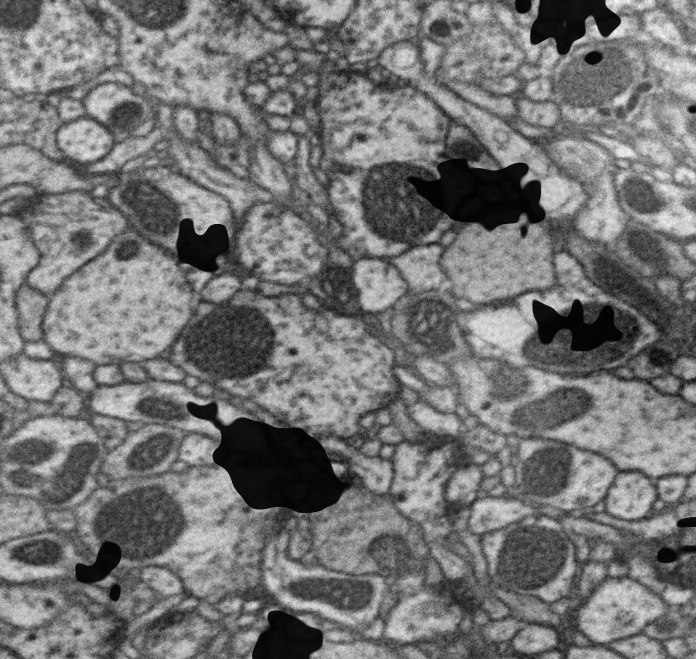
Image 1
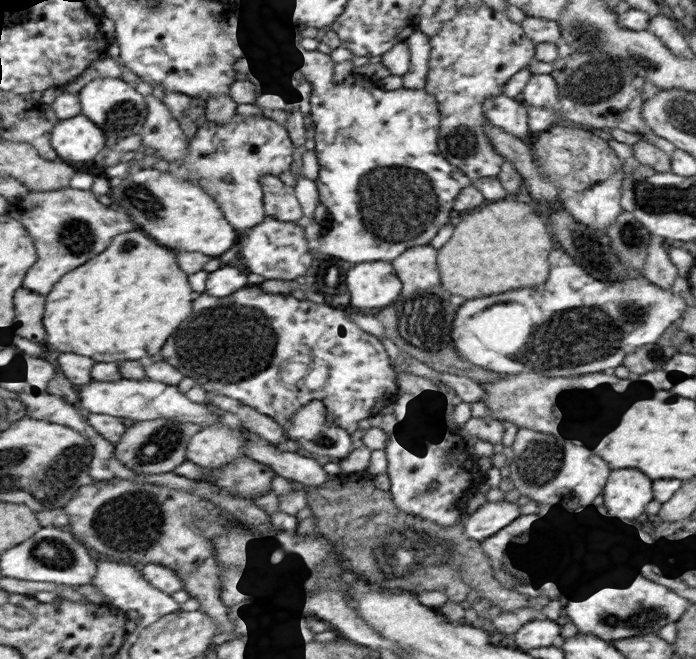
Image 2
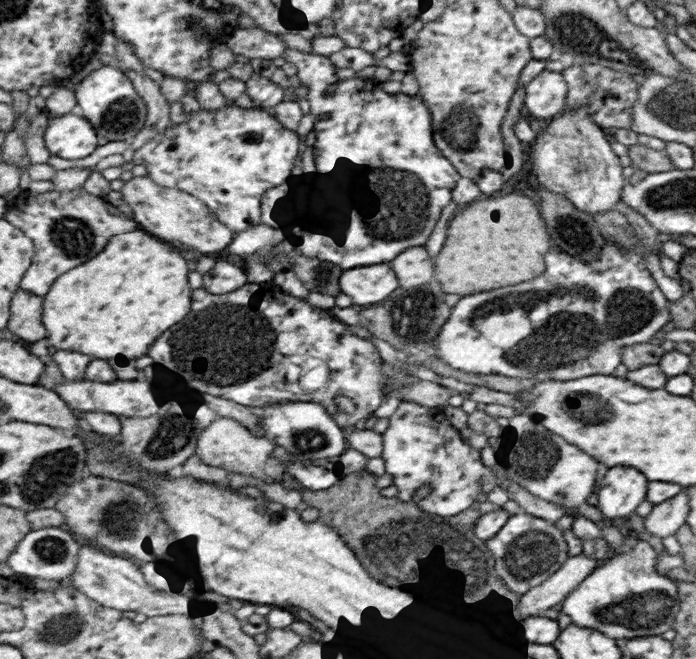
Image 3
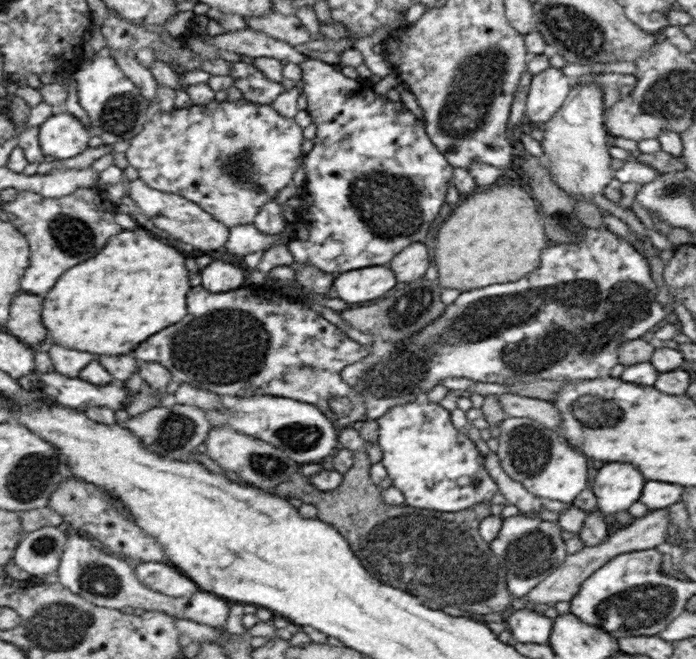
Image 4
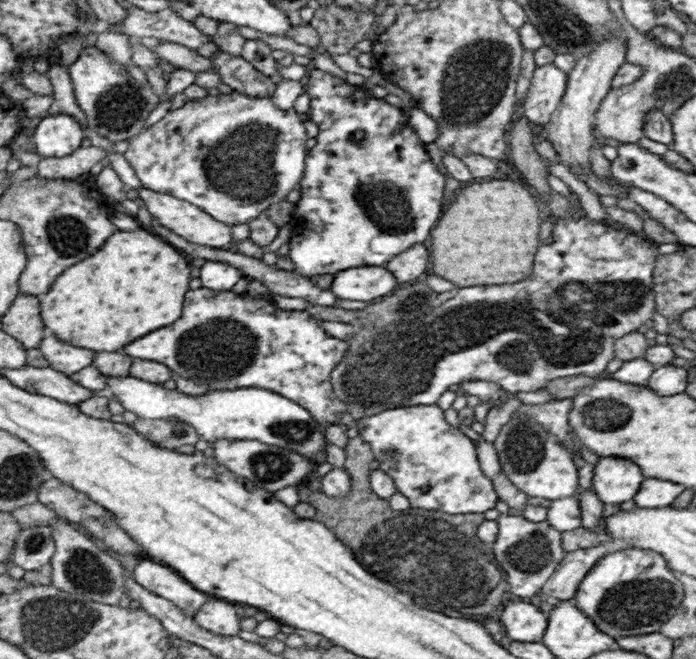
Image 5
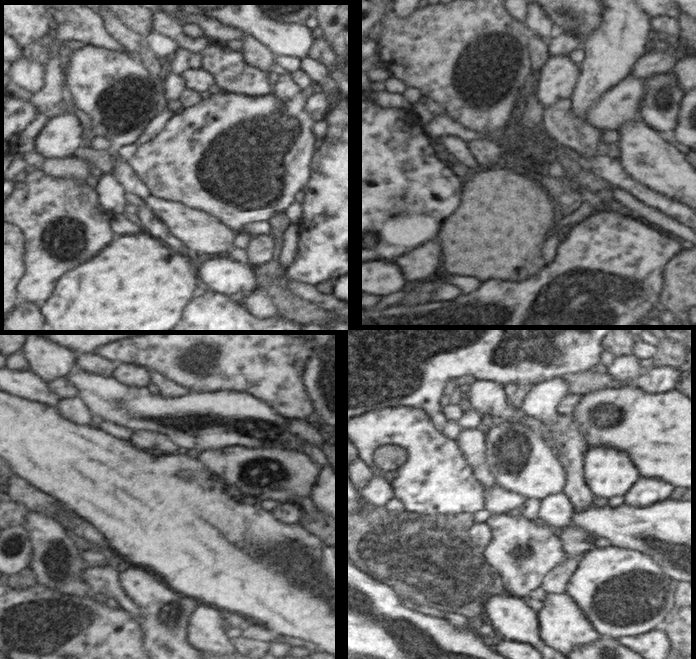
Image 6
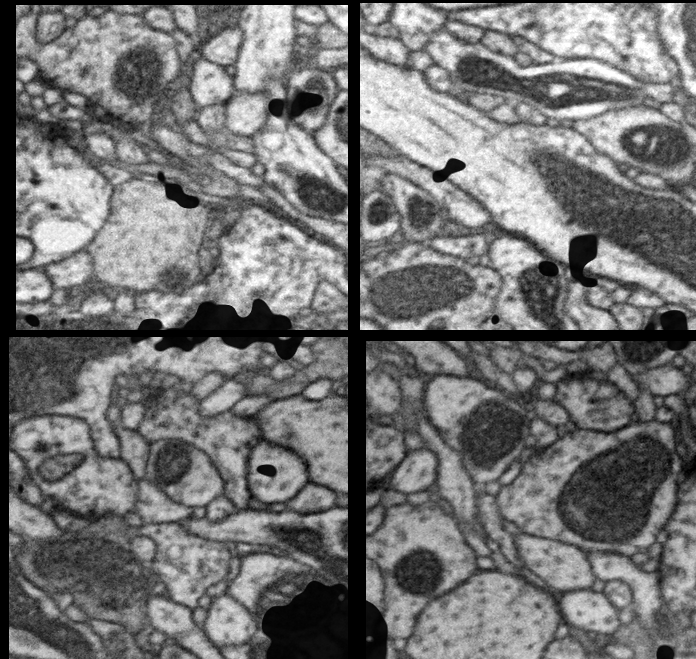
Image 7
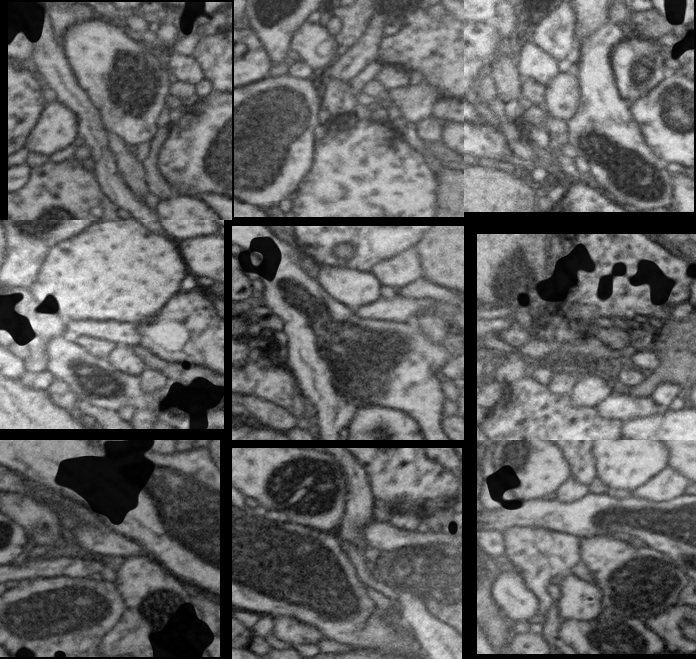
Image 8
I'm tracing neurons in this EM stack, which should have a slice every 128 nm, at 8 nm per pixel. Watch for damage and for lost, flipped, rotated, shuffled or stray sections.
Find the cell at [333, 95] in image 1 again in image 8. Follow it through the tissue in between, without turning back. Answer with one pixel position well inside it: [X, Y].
[365, 181]

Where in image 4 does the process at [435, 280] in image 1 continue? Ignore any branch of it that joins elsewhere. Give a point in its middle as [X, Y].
[412, 265]

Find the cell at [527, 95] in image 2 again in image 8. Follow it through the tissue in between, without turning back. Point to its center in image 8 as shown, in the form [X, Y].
[533, 62]

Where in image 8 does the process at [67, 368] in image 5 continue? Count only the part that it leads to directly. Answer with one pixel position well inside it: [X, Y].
[40, 327]

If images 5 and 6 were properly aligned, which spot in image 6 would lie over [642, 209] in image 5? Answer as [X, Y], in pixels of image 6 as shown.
[656, 204]

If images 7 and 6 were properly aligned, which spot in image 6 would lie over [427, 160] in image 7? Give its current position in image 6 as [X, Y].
[54, 492]

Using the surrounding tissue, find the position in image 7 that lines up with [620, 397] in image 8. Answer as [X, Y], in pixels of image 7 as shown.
[268, 390]

